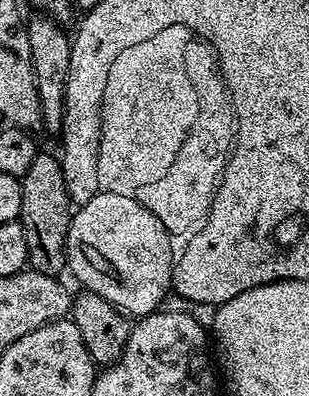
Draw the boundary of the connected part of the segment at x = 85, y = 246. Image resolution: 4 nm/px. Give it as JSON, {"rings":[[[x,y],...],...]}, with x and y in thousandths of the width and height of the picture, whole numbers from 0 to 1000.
{"rings":[[[320,482],[294,508],[262,515],[230,545],[214,601],[214,664],[275,732],[337,750],[356,768],[405,793],[456,801],[489,795],[553,732],[553,689],[570,652],[557,629],[557,596],[528,561],[460,513],[401,490]]]}

